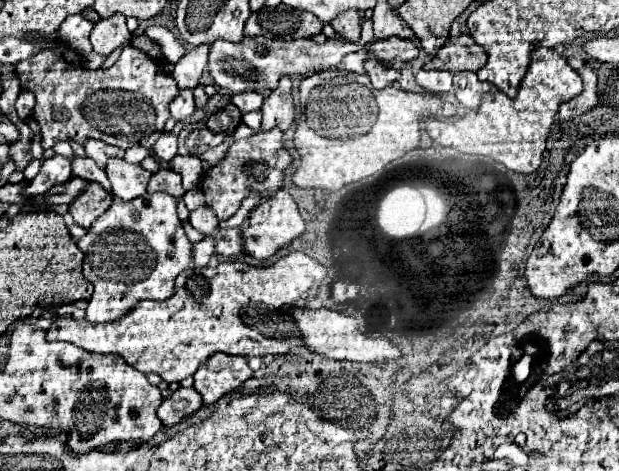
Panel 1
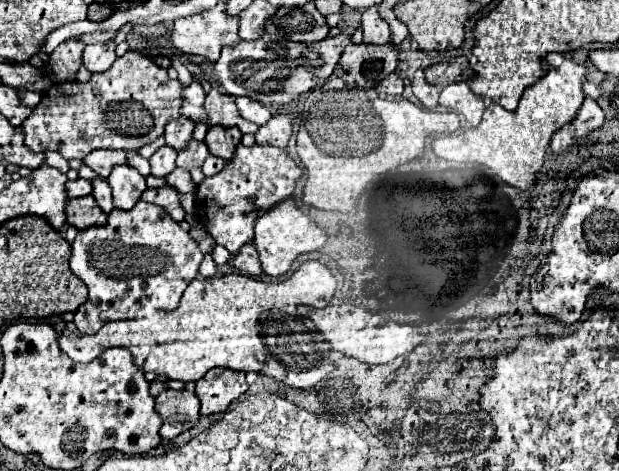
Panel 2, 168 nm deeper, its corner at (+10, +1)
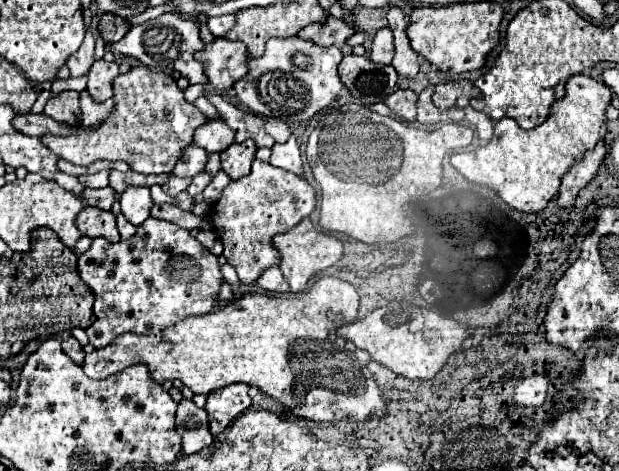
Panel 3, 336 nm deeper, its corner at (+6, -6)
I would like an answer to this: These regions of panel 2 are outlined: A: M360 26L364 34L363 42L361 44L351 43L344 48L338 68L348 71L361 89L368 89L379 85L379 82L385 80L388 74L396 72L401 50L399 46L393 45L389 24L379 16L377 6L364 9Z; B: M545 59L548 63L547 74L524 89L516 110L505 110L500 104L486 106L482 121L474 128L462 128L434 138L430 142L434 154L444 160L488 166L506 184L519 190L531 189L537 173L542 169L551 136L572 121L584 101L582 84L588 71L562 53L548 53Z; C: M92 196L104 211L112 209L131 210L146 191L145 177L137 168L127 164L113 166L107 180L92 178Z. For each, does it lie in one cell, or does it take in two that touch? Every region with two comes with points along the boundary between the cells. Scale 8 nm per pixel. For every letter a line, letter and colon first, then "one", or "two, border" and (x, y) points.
A: two, border (390, 41), (382, 44), (363, 42)
B: one
C: two, border (107, 180), (111, 194), (115, 207)

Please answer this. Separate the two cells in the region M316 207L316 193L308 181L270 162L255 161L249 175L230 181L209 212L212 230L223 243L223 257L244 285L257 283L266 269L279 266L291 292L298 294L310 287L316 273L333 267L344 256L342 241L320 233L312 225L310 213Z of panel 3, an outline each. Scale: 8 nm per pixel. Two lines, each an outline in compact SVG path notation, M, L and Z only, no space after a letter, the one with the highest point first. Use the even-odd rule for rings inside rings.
M255 161L249 175L230 181L223 190L220 199L209 212L212 230L223 243L223 257L244 285L257 283L266 269L279 266L280 252L273 244L273 237L298 225L316 207L316 193L308 181L288 170L274 167L270 162Z
M309 218L295 225L287 233L275 235L273 244L276 250L280 252L281 262L279 267L293 294L305 292L310 287L311 280L315 278L316 273L320 273L320 271L324 271L328 267L333 267L344 256L342 241L332 237L332 235L320 233L312 225L312 221Z

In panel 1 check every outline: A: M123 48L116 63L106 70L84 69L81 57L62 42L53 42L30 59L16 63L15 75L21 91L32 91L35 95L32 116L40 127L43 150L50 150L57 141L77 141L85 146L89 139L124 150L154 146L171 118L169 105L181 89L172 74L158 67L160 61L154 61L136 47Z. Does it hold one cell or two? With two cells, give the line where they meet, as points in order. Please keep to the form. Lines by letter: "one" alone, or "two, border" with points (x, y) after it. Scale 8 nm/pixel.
A: one

